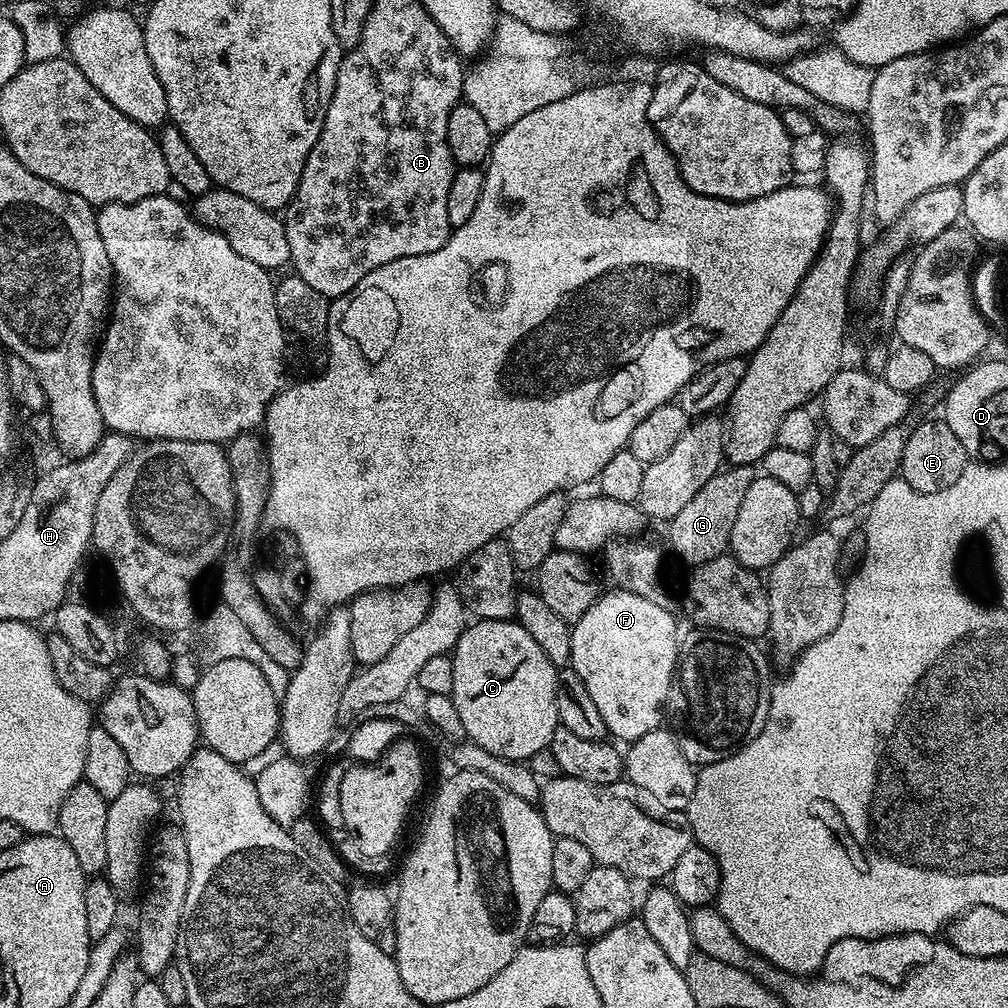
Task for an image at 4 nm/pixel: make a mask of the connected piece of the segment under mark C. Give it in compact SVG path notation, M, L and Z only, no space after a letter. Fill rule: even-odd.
M515 619L482 620L469 623L457 640L451 653L454 666L454 690L451 697L458 714L462 717L465 737L471 743L490 750L498 758L527 762L538 750L549 747L558 727L558 706L556 705L557 665L542 654L538 642L522 630Z

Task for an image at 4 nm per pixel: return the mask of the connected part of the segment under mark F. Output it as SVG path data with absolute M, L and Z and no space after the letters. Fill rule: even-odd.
M621 588L605 591L594 602L594 606L590 606L590 610L586 610L586 614L582 614L582 618L572 624L572 659L570 667L576 671L578 678L582 678L582 683L586 685L586 690L590 693L590 698L594 701L594 706L598 706L598 714L602 714L602 722L606 722L608 727L608 736L615 738L617 741L631 742L642 738L642 734L650 734L650 730L661 727L663 718L666 716L666 705L670 699L670 693L674 683L674 673L676 670L676 649L678 647L678 632L676 636L676 620L667 611L669 610L663 604L655 604L650 602L650 598L642 598L633 592L627 592Z

